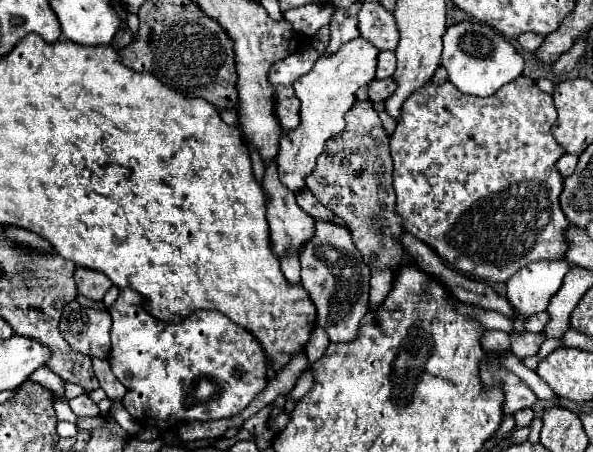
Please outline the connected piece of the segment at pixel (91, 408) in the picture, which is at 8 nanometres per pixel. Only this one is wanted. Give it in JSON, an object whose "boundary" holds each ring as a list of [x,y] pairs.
{"boundary":[[[87,393],[71,399],[71,401],[69,401],[69,407],[71,407],[71,411],[73,411],[77,417],[97,417],[97,415],[101,415],[99,409],[97,409],[97,405],[89,399]]]}

